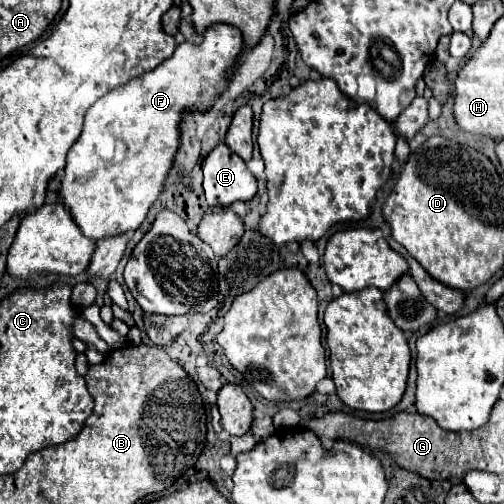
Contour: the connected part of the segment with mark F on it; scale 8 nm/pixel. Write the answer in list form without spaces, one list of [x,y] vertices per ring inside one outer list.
[[[215,23],[205,29],[203,41],[199,45],[183,41],[181,45],[177,45],[175,53],[161,65],[147,71],[145,75],[139,75],[137,79],[131,79],[123,87],[115,87],[111,93],[93,103],[93,107],[89,107],[83,133],[67,155],[65,175],[59,191],[65,207],[71,211],[75,223],[87,237],[99,241],[107,235],[135,233],[135,229],[145,221],[149,207],[163,191],[167,173],[173,167],[175,153],[181,145],[183,113],[207,113],[213,109],[215,101],[229,87],[229,81],[241,63],[241,53],[241,31],[227,23]]]

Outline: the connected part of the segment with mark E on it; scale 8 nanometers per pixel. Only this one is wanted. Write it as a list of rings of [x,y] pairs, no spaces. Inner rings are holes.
[[[217,145],[203,163],[203,189],[207,203],[215,205],[231,205],[233,201],[249,201],[257,193],[257,179],[247,169],[245,161],[239,155],[233,155],[227,145]]]

